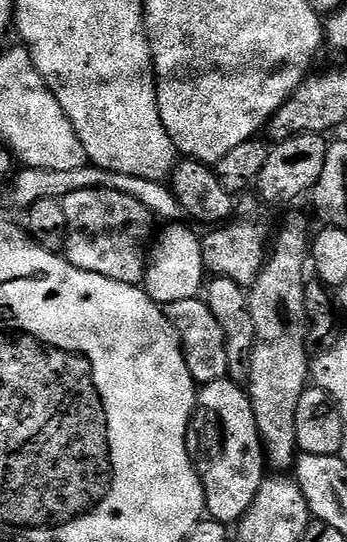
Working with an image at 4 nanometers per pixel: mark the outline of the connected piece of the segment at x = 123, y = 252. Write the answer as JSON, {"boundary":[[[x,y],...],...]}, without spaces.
{"boundary":[[[101,188],[73,192],[62,200],[65,204],[65,216],[69,219],[69,240],[65,251],[67,261],[85,272],[93,272],[121,284],[139,286],[147,275],[147,263],[157,234],[157,219],[149,212],[149,208],[145,208],[141,200],[133,200],[133,196],[125,196],[125,192]]]}

